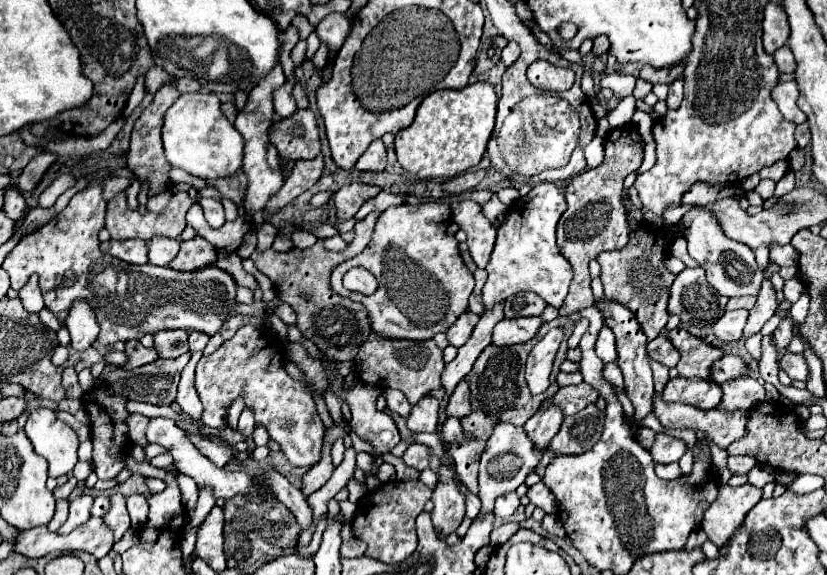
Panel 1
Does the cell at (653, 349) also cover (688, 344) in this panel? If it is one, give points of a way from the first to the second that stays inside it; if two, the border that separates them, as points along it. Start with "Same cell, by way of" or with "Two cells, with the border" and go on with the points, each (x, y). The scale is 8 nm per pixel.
Two cells, with the border (663, 334), (670, 340), (670, 343), (672, 343), (672, 345), (674, 345), (674, 347), (679, 351), (680, 360), (676, 367)

